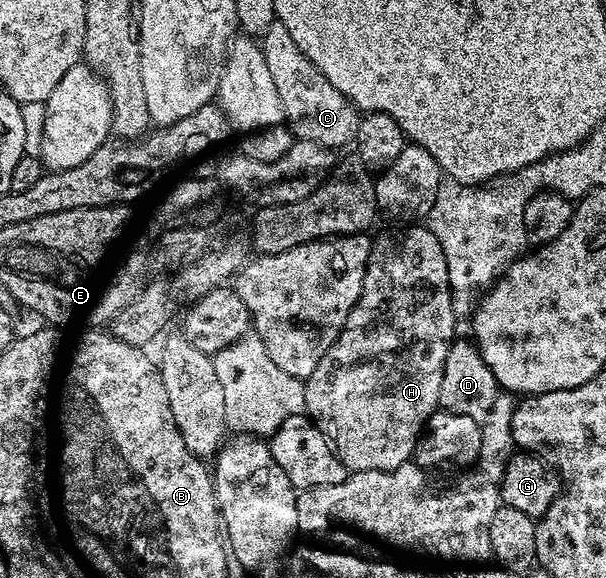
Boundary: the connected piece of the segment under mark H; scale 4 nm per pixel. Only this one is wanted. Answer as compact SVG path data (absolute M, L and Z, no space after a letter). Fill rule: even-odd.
M394 225L391 231L382 231L373 236L370 245L370 260L364 273L364 285L352 313L348 313L348 321L336 337L332 349L324 353L320 365L312 377L304 380L304 401L306 402L305 414L313 419L314 424L324 433L324 437L334 446L334 452L344 461L344 465L351 473L355 471L391 471L400 465L411 462L414 450L418 448L418 438L426 429L426 422L433 417L434 412L439 410L440 380L444 378L444 361L448 357L450 344L456 338L454 322L456 316L452 309L452 293L450 292L450 281L448 279L448 261L444 257L444 249L440 241L436 241L436 233L432 233L426 225Z

